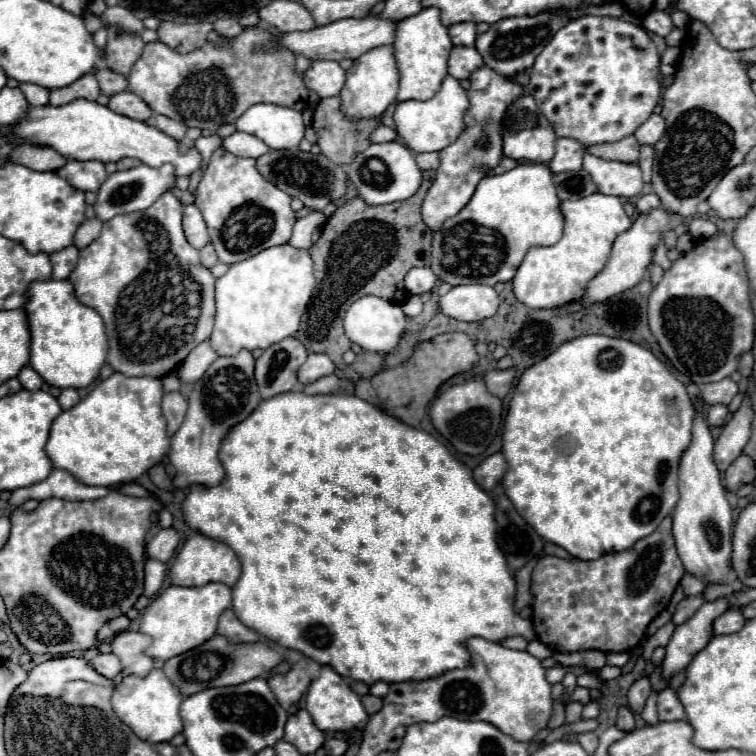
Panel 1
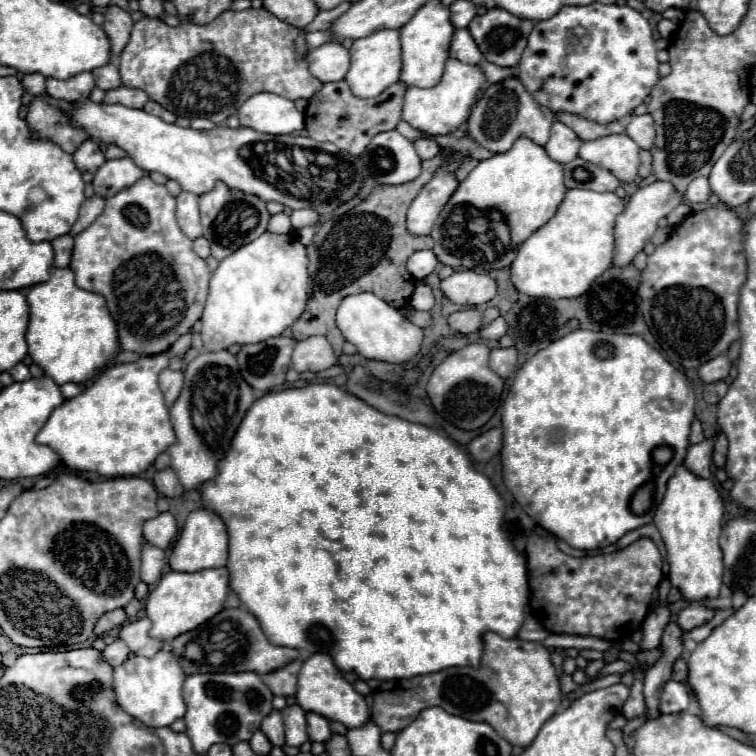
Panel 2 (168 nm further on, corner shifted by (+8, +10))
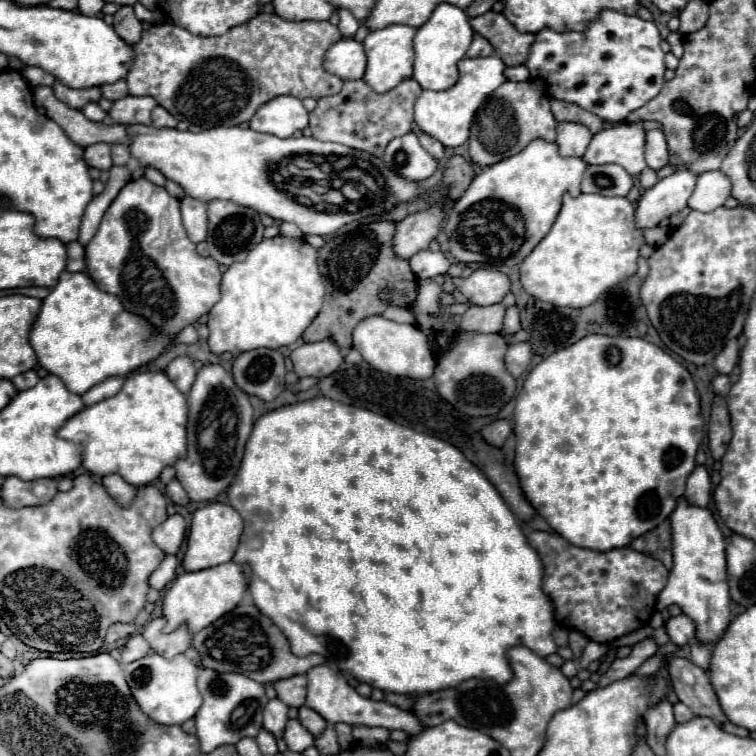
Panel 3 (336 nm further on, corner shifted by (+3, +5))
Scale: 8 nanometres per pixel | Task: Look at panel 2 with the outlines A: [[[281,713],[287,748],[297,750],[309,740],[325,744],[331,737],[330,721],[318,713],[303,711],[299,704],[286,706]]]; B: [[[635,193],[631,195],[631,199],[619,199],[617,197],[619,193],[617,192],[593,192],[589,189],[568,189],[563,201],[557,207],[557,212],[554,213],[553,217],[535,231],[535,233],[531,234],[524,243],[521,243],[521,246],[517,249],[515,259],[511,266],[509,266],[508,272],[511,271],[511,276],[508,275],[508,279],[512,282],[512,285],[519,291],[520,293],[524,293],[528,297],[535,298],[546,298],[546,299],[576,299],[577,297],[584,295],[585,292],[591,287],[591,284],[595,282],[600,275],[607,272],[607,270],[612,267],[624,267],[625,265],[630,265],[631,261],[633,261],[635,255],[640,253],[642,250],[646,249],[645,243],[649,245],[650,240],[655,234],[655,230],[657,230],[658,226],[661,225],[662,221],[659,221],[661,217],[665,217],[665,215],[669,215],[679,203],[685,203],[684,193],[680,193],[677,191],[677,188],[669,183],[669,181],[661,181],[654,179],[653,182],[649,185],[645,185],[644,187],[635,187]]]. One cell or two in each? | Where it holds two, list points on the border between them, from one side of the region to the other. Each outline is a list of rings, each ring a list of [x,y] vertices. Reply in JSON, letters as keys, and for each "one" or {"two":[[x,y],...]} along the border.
{"A":{"two":[[305,711],[304,718],[309,739]]},"B":{"two":[[626,199],[624,208],[615,218],[613,226],[613,265]]}}

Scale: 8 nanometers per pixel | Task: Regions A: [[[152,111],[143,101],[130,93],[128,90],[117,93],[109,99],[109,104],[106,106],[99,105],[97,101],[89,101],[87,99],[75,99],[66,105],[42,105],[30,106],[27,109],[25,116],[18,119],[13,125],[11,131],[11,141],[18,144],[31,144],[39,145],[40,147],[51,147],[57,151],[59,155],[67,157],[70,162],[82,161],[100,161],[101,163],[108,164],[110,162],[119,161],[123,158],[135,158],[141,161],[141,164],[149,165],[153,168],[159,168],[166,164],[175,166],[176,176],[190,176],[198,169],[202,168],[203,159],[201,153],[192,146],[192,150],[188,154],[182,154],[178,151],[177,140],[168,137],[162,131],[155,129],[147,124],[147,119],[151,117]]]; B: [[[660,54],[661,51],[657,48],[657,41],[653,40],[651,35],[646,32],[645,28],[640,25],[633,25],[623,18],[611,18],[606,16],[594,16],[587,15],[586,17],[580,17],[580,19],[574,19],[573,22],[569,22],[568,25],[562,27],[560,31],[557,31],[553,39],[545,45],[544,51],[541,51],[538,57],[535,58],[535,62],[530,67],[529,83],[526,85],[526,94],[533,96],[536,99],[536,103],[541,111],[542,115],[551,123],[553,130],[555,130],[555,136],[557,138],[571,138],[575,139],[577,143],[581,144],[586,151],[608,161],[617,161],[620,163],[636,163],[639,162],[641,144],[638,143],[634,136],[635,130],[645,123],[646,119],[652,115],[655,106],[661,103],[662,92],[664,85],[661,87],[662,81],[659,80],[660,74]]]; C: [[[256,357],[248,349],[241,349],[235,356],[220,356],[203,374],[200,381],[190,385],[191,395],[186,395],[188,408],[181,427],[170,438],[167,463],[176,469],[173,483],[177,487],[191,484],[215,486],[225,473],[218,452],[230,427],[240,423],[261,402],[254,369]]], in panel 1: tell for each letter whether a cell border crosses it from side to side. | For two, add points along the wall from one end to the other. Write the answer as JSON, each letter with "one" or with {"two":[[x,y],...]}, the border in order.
{"A":{"two":[[106,105],[110,110],[118,114],[124,114],[146,122]]},"B":{"two":[[633,135],[629,134],[617,142],[593,145],[586,150]]},"C":"one"}

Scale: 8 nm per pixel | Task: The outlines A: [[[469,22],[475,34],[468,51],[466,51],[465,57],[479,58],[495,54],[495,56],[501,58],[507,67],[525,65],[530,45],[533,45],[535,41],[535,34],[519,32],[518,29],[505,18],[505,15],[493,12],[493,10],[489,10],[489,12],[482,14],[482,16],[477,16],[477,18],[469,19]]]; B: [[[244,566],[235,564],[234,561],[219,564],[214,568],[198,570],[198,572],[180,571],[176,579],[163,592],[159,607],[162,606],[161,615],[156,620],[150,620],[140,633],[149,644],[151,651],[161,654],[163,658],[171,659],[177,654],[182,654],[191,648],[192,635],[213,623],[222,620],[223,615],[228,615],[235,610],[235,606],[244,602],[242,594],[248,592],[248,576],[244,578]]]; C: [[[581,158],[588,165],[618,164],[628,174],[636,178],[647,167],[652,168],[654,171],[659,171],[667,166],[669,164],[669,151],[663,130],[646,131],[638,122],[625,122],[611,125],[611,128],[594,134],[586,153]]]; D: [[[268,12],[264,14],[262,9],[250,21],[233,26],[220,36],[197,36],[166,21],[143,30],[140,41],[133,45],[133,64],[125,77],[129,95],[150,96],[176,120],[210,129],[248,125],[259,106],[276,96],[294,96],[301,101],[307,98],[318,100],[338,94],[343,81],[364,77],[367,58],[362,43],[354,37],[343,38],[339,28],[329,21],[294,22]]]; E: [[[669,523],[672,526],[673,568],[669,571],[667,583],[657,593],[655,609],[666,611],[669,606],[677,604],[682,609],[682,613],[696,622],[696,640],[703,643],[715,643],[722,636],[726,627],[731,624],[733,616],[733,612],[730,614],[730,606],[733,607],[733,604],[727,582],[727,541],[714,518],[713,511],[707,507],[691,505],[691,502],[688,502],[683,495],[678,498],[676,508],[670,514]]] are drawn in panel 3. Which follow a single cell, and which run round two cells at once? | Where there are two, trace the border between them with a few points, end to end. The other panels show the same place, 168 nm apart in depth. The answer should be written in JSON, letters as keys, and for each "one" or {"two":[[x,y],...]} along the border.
{"A":{"two":[[475,34],[481,35],[491,45],[495,53]]},"B":{"two":[[161,614],[165,620],[163,629],[165,631],[184,625],[192,634]]},"C":{"two":[[646,131],[644,133],[644,158],[647,166]]},"D":{"two":[[342,36],[324,53],[322,67],[343,80]]},"E":"one"}

